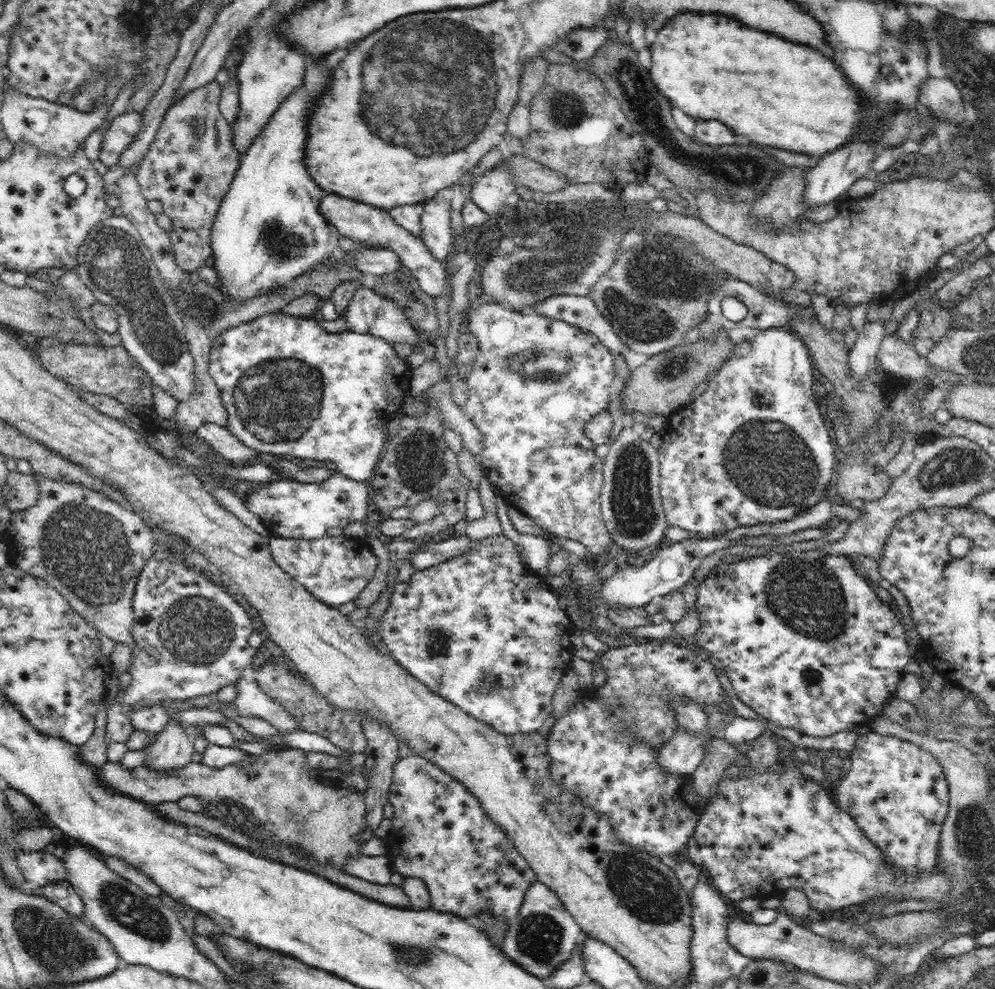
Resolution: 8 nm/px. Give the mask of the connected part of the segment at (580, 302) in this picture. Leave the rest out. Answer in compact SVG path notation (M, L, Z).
M590 294L588 296L556 296L548 298L542 302L536 312L546 314L556 320L564 320L572 326L578 326L580 330L592 332L602 346L612 354L612 356L624 356L630 348L620 340L616 334L614 326L606 320L606 316L598 310L598 306L592 302Z

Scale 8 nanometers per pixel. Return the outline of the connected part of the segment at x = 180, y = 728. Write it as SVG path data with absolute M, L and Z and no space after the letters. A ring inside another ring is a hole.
M172 714L168 720L168 726L162 728L160 734L156 734L156 742L148 746L148 766L156 770L176 770L184 768L192 762L196 748L194 738L186 734L184 724L178 722L178 718Z

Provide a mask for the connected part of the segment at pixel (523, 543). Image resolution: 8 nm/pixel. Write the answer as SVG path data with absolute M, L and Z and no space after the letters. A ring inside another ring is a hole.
M496 492L496 506L498 506L498 516L502 520L502 530L504 530L504 536L510 538L512 542L516 542L516 546L522 550L524 554L524 560L526 564L536 572L540 574L544 580L550 576L548 574L548 562L550 562L550 556L552 556L552 550L550 550L550 544L546 538L542 536L532 536L532 534L522 534L518 532L512 524L510 524L510 518L506 514L506 504L504 498L500 496L500 492Z

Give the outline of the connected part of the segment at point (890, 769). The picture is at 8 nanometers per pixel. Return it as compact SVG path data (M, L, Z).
M876 732L862 734L850 752L852 768L838 786L838 806L846 812L858 828L886 854L888 860L898 864L906 874L920 870L938 868L940 848L938 840L942 826L948 818L948 780L942 772L942 766L934 760L932 754L920 750L916 744L910 744L900 738L880 736Z

